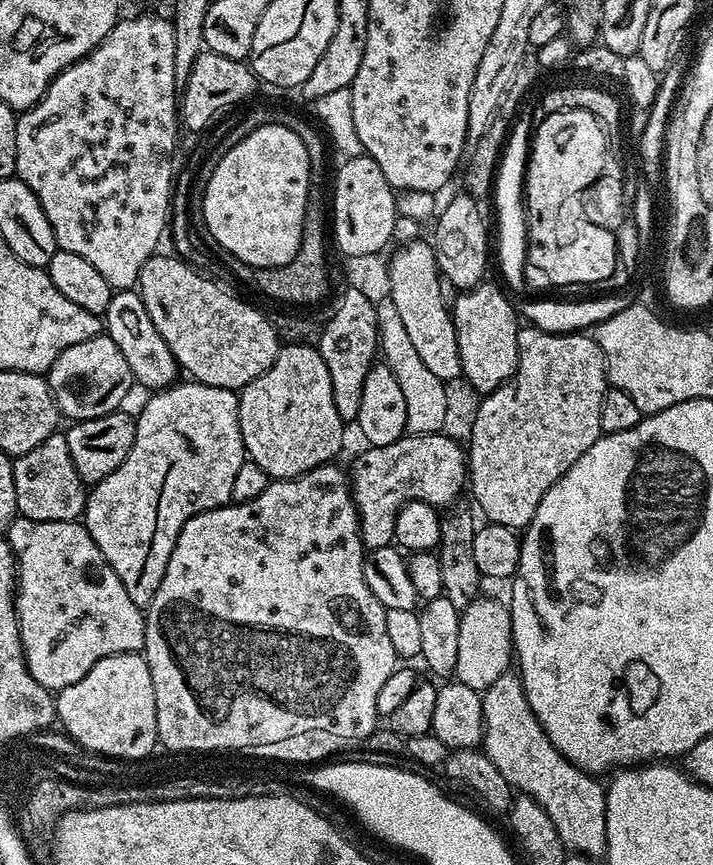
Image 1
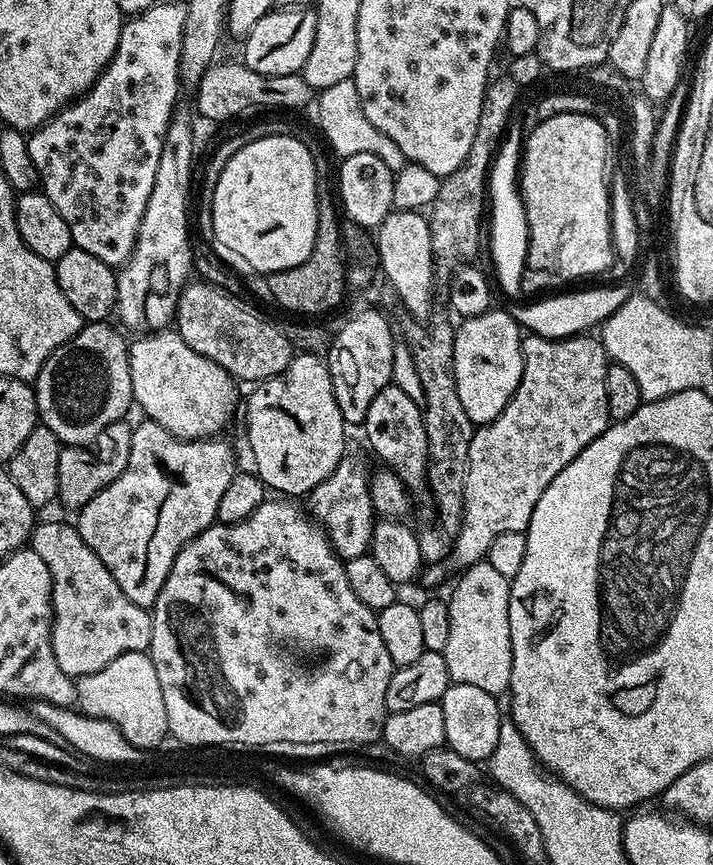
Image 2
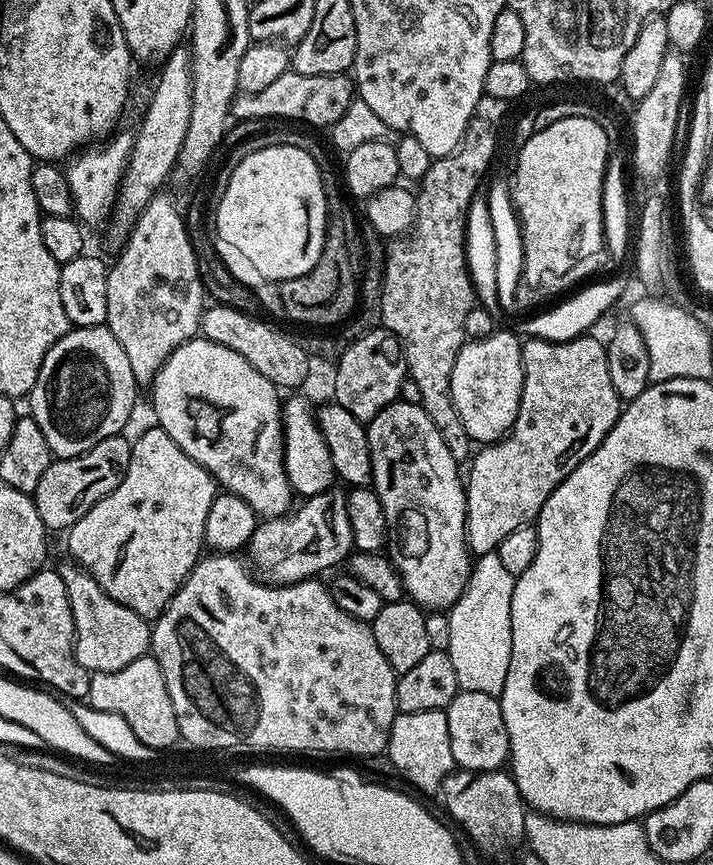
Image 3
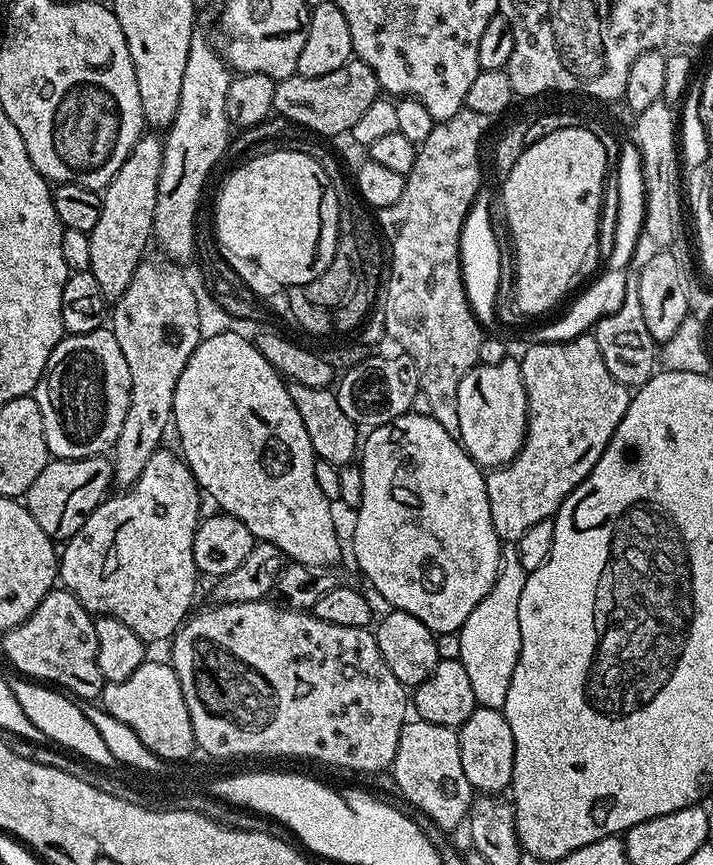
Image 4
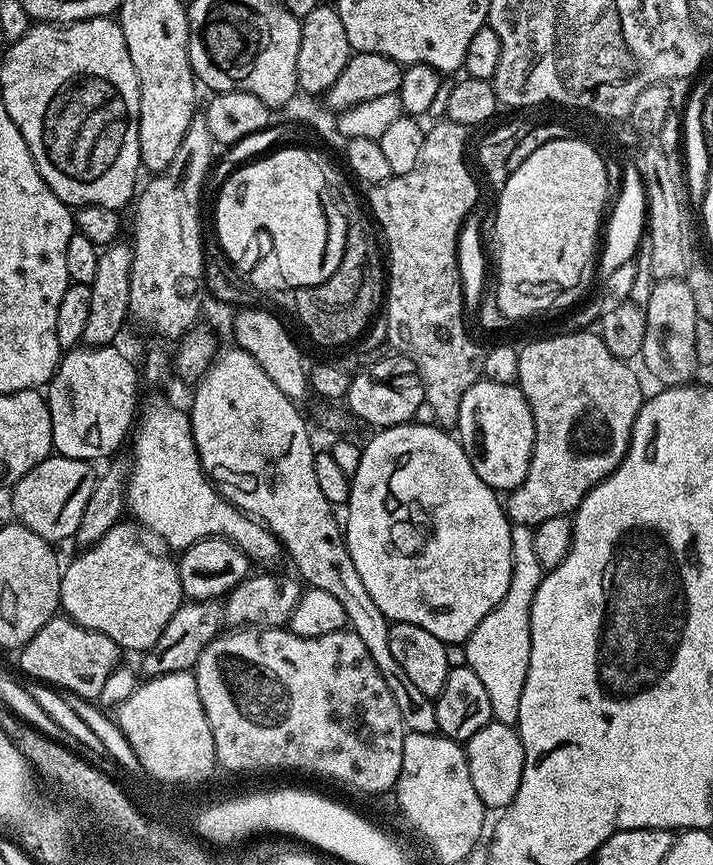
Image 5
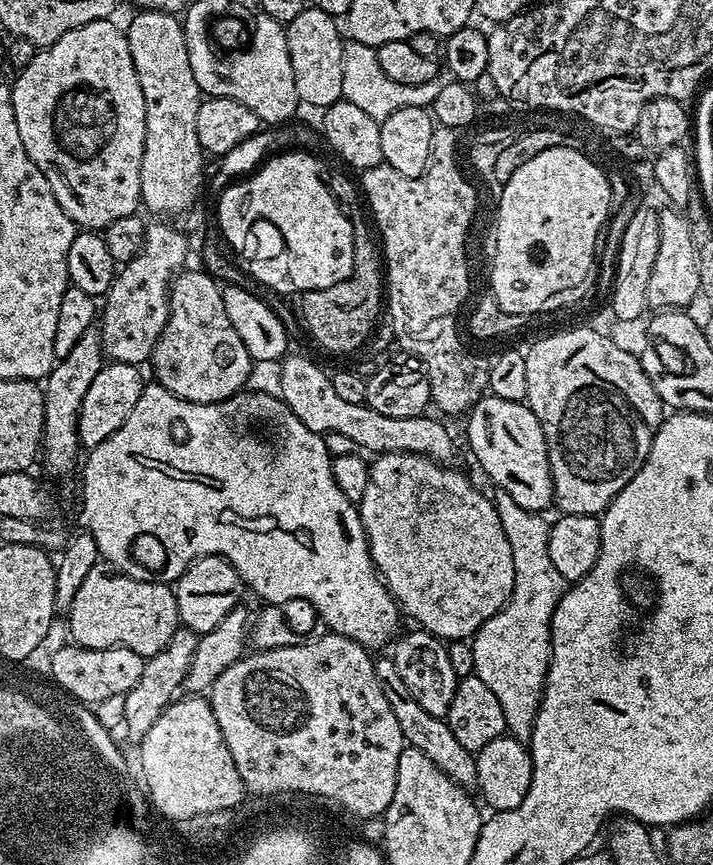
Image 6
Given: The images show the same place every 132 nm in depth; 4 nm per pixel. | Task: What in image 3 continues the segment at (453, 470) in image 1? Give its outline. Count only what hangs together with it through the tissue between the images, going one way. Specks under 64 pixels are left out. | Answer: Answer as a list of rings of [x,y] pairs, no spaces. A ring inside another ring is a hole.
[[[333,486],[328,489],[327,492],[323,492],[322,494],[318,494],[317,496],[307,497],[303,502],[297,503],[295,507],[289,511],[287,516],[270,516],[264,519],[261,519],[259,523],[257,523],[256,529],[254,530],[254,534],[251,538],[248,539],[248,543],[246,545],[246,553],[248,552],[248,556],[246,555],[247,563],[250,565],[251,571],[254,573],[257,580],[260,581],[261,584],[297,584],[300,580],[310,580],[316,577],[319,577],[321,574],[319,572],[324,572],[327,568],[336,568],[345,563],[348,557],[352,555],[354,549],[352,543],[354,542],[354,530],[350,528],[350,510],[348,509],[348,492],[342,490],[339,492],[339,487]]]

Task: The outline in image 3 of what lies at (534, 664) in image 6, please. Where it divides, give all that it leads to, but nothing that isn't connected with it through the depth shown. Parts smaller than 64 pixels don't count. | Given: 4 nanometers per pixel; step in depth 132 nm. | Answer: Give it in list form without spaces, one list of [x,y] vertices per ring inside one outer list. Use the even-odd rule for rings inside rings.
[[[496,551],[475,557],[472,572],[468,575],[468,585],[452,607],[447,609],[450,624],[450,644],[447,649],[450,662],[454,662],[454,674],[458,674],[458,686],[466,692],[490,694],[497,698],[506,686],[506,674],[510,670],[512,653],[512,627],[510,626],[510,602],[514,598],[516,577],[506,570],[502,558]]]

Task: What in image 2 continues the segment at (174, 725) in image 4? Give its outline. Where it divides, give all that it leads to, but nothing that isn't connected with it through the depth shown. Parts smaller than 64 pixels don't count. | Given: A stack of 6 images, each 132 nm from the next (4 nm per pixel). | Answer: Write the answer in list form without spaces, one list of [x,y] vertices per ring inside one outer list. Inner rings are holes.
[[[148,652],[122,654],[122,658],[114,658],[110,666],[102,666],[102,670],[94,674],[79,677],[76,680],[76,704],[79,711],[86,716],[109,720],[122,732],[122,738],[126,738],[126,742],[130,742],[135,748],[156,750],[164,739],[169,739],[166,702],[162,702],[162,685],[158,682],[158,670],[154,670],[154,662]]]

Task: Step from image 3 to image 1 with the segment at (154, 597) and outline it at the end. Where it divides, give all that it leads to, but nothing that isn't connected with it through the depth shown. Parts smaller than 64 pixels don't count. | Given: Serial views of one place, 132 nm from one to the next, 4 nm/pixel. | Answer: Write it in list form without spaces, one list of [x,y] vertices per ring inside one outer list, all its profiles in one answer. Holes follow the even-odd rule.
[[[177,382],[167,388],[159,389],[155,394],[149,395],[152,397],[145,402],[140,416],[138,412],[135,417],[136,433],[134,434],[134,446],[130,446],[130,454],[126,454],[122,466],[118,466],[118,470],[114,470],[114,474],[106,474],[106,478],[102,478],[97,484],[91,485],[84,501],[84,514],[82,517],[84,527],[88,529],[90,538],[94,538],[98,550],[102,550],[102,554],[106,558],[108,565],[114,570],[114,574],[118,574],[122,586],[126,586],[126,594],[130,594],[130,602],[134,602],[134,606],[138,606],[142,610],[147,609],[148,603],[154,598],[154,594],[158,594],[158,586],[162,586],[162,574],[166,574],[166,566],[170,562],[170,554],[178,542],[178,534],[182,530],[184,523],[190,518],[197,516],[199,512],[222,508],[231,501],[230,489],[234,483],[234,477],[236,477],[239,468],[243,466],[246,459],[244,439],[240,429],[239,395],[235,391],[222,389],[218,386],[206,386],[195,382],[187,383]]]

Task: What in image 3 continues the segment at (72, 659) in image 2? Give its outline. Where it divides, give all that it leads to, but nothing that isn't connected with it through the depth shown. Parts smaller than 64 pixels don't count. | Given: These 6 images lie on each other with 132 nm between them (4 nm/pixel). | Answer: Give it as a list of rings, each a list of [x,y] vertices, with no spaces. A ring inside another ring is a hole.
[[[67,562],[59,565],[58,571],[62,582],[66,582],[66,594],[70,598],[70,610],[74,614],[74,634],[76,641],[72,649],[77,662],[89,674],[94,672],[117,672],[130,662],[138,662],[138,658],[149,655],[152,646],[152,624],[145,617],[134,614],[130,606],[122,606],[122,602],[114,602],[89,572],[79,564]]]

